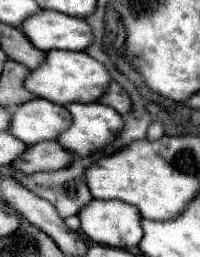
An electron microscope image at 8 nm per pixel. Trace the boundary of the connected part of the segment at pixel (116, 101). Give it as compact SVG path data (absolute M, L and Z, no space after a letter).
M115 81L109 83L107 93L103 93L103 97L99 97L99 103L113 107L113 109L115 109L117 113L121 113L121 115L125 115L125 113L131 111L131 101L129 101L127 93L125 93Z

